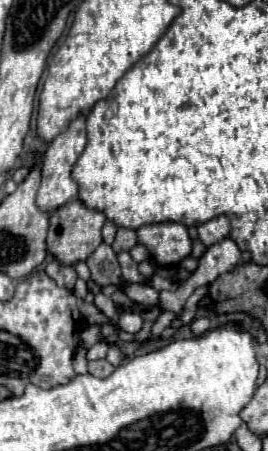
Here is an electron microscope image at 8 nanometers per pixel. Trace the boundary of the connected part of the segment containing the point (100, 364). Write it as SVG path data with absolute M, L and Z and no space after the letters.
M95 359L95 361L89 361L89 373L95 375L95 377L107 377L111 375L115 367L107 361L107 359Z

